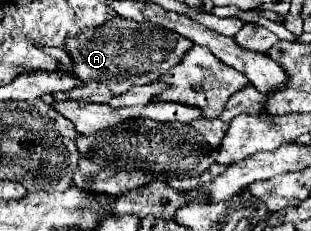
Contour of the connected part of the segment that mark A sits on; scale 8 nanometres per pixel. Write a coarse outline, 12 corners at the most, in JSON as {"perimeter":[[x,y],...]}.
{"perimeter":[[115,18],[67,40],[83,90],[55,100],[109,102],[157,82],[193,42]]}

